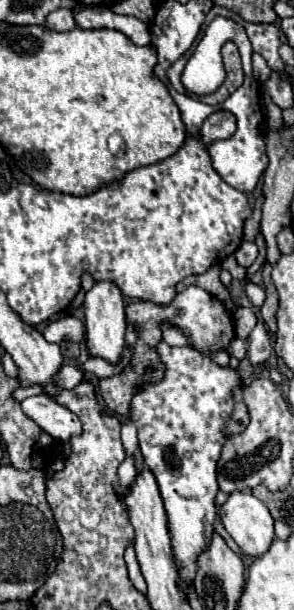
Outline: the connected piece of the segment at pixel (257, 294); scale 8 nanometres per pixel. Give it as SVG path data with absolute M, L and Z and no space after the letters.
M248 282L248 284L246 284L246 296L250 298L250 302L252 302L254 306L262 306L264 300L266 300L264 288L258 286L258 284L254 284L254 282Z

